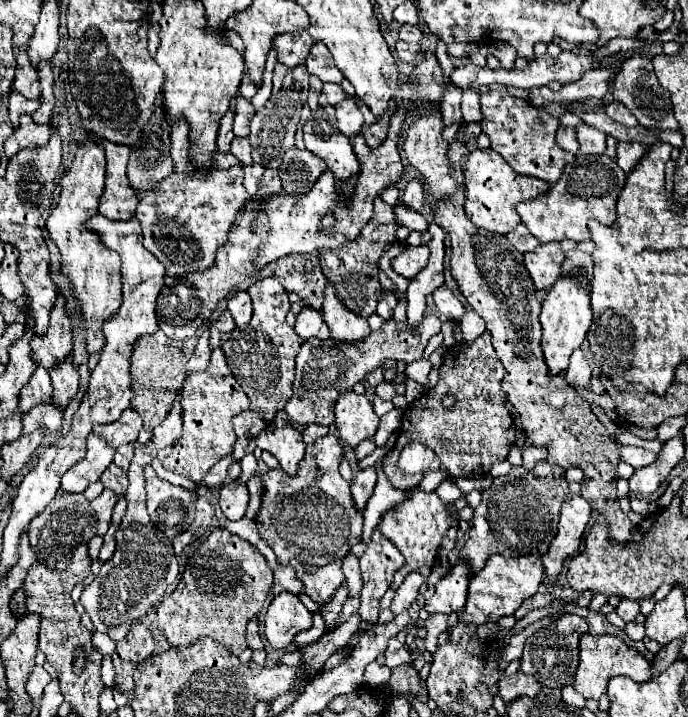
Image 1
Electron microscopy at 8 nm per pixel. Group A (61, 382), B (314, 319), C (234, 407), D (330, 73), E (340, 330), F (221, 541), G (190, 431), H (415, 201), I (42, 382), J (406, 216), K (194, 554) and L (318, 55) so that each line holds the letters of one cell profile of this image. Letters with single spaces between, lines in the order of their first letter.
A
B
C G
D L
E
F K
H
I
J

